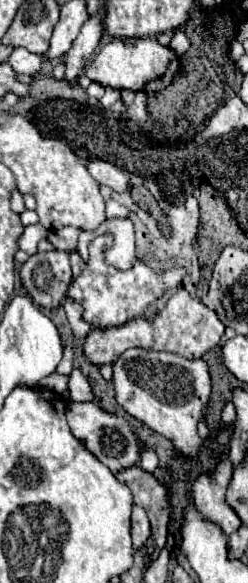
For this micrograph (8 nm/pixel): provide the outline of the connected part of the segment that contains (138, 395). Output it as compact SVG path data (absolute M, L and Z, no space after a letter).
M128 348L112 364L112 384L118 404L136 420L144 422L158 434L164 434L176 450L186 456L200 452L200 436L196 424L210 398L210 376L206 362L186 360L172 352L154 352L144 348Z

